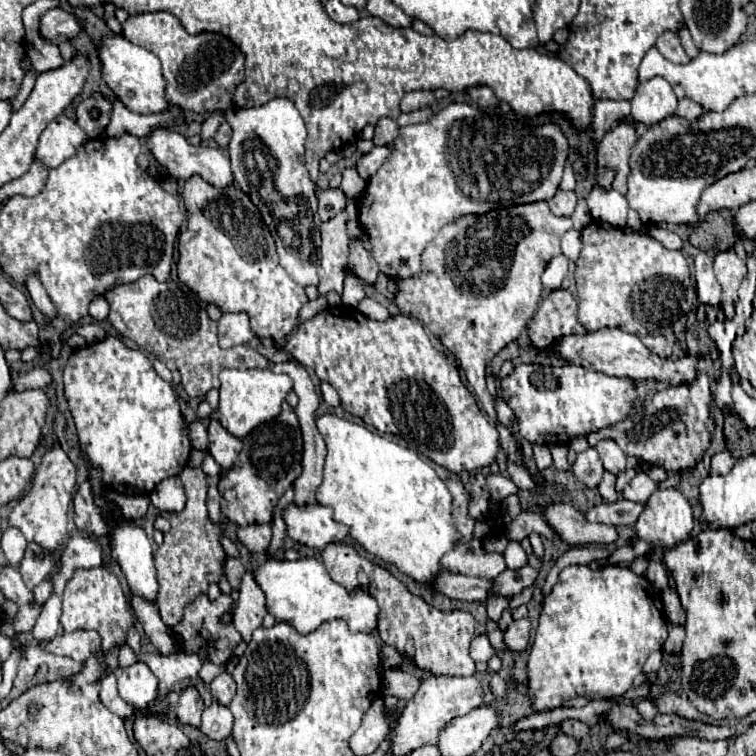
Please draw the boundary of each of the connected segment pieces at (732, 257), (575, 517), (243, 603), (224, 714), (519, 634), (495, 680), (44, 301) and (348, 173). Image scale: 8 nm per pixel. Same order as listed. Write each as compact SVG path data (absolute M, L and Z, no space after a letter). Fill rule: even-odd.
M721 251L715 257L715 275L723 287L721 293L721 307L727 319L735 315L735 303L737 303L737 289L747 273L745 261L737 257L735 251Z
M565 503L547 507L543 517L549 521L555 533L569 545L589 545L589 543L611 545L619 539L619 533L613 525L591 523L583 513Z
M245 573L239 587L239 601L233 615L233 625L241 633L243 641L249 643L255 629L263 625L265 617L265 595L261 587L255 583L251 573Z
M213 701L205 711L203 711L203 723L201 723L201 731L209 737L209 739L215 739L215 741L223 741L231 735L231 729L233 729L233 715L231 711Z
M519 619L513 621L511 627L505 631L505 643L511 651L525 651L529 645L529 631L531 631L531 621L529 619Z
M493 673L493 675L491 675L491 693L495 695L495 699L501 699L501 697L505 695L505 691L507 691L505 681L503 681L497 673Z
M29 277L29 279L27 279L27 289L29 289L29 293L31 293L31 299L33 299L35 307L47 317L47 321L53 321L55 315L57 315L57 311L55 311L53 303L51 303L49 295L45 293L41 281L39 281L37 277Z
M345 169L342 173L341 190L348 199L360 195L366 187L366 181L363 181L355 169Z

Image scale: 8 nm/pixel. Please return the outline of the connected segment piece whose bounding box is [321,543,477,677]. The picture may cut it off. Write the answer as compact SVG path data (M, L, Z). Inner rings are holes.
M331 543L321 551L321 559L337 583L341 583L347 591L365 589L379 605L377 619L377 635L383 645L391 645L399 649L401 655L411 659L419 669L431 671L433 675L459 675L471 677L477 673L475 661L469 655L469 643L473 639L475 619L467 611L451 611L443 613L435 607L429 607L421 597L407 591L407 587L397 581L387 569L367 561L361 557L351 545ZM399 641L405 645L399 647Z

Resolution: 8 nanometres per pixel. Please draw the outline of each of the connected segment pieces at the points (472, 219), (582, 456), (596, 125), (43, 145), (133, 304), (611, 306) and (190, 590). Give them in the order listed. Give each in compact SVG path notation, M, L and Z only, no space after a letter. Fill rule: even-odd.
M547 201L517 205L507 211L493 211L487 215L469 215L443 227L441 235L433 243L429 243L427 251L423 253L423 271L419 277L401 281L397 279L401 287L395 297L399 311L423 321L423 325L459 359L477 401L483 405L491 419L497 419L497 415L493 397L485 387L485 367L497 351L519 337L527 321L533 317L543 291L541 275L547 267L547 261L561 253L561 237L571 227L571 219L553 215ZM453 261L465 261L463 267L455 271L459 285L453 281Z
M593 447L579 453L577 461L573 463L571 469L573 469L573 475L581 483L585 483L587 487L597 487L601 477L603 477L603 471L605 471L603 463L601 463L601 459L599 459L599 455L597 455L597 451Z
M597 101L595 103L595 115L593 115L593 145L599 143L599 139L621 119L629 117L629 101Z
M57 115L41 133L35 157L43 161L49 169L59 167L65 159L75 155L75 151L87 141L87 133L69 117Z
M143 275L139 277L137 281L133 283L127 283L127 285L117 285L113 287L111 291L107 291L105 295L111 311L109 311L109 321L113 325L113 329L135 341L143 351L149 351L153 353L157 359L177 367L177 371L181 373L181 385L185 389L185 393L195 399L195 397L205 397L205 393L209 389L217 389L219 387L219 373L223 369L267 369L269 367L269 361L257 353L255 349L247 347L247 345L239 345L239 347L231 347L231 349L221 349L219 343L217 343L217 323L209 319L207 311L193 299L193 297L187 297L175 283L167 281L167 283L159 283L155 281L153 275Z
M591 221L581 231L583 249L577 259L575 269L575 281L577 281L577 293L579 293L579 323L591 333L607 327L617 327L627 333L635 333L639 337L653 333L661 327L667 327L675 323L679 317L689 315L697 309L697 291L695 283L689 273L687 259L681 251L669 251L663 245L659 245L653 239L625 233L623 229L617 229L603 221Z
M185 467L181 471L181 481L187 493L187 505L179 513L171 513L171 531L165 533L163 545L155 553L155 567L157 567L157 581L159 593L155 605L159 607L161 619L165 625L175 625L183 617L183 607L195 599L199 593L207 593L207 585L211 581L219 581L223 575L225 553L219 543L223 535L221 525L213 525L207 517L205 495L207 495L207 477L201 469Z

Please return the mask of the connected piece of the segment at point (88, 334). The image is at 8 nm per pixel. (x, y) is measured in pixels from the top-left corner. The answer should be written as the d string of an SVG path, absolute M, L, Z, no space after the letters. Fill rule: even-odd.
M97 323L79 325L79 327L75 327L75 333L79 333L89 345L91 343L97 343L97 341L103 341L107 337L107 331L101 325L97 325Z

